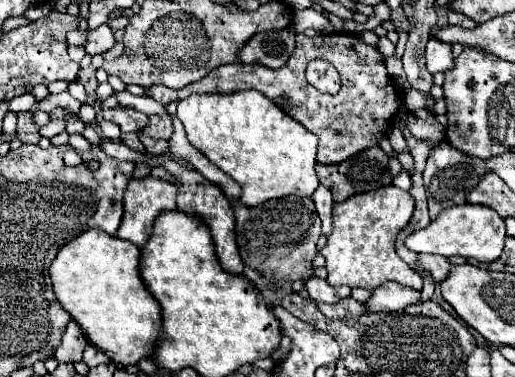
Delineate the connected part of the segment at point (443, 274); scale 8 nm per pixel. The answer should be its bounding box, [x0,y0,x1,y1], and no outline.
[421,254,451,282]

